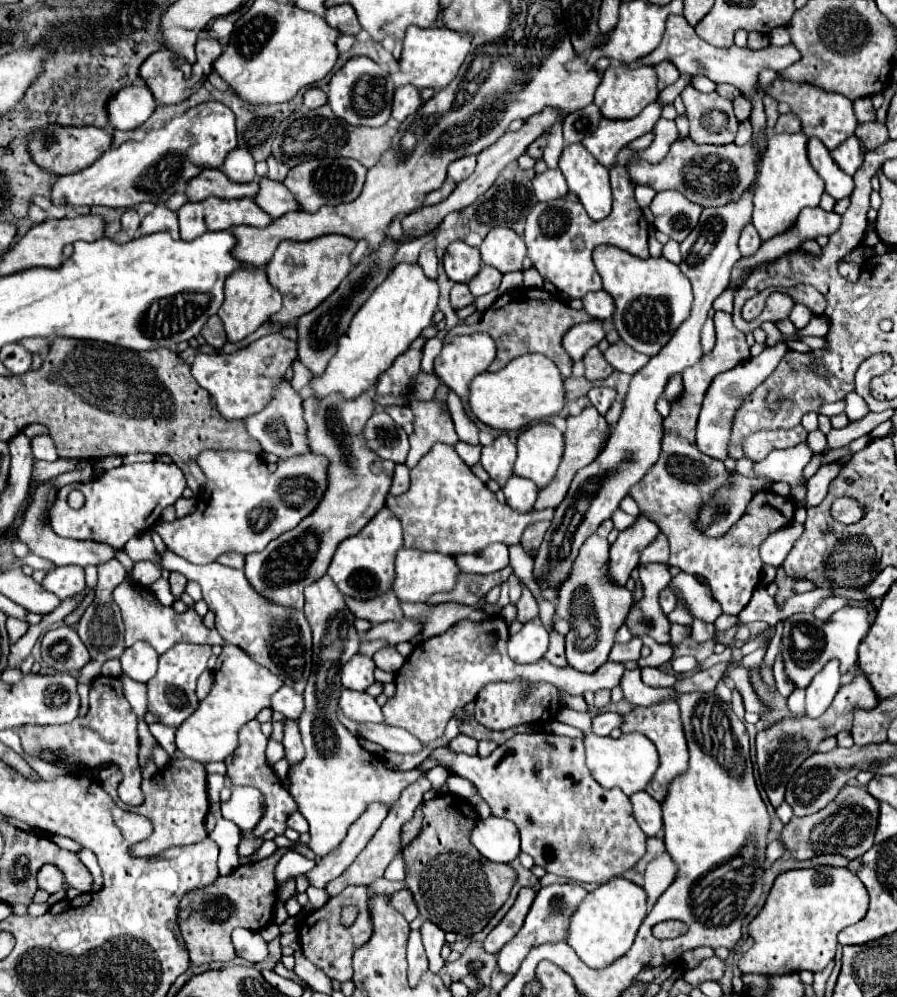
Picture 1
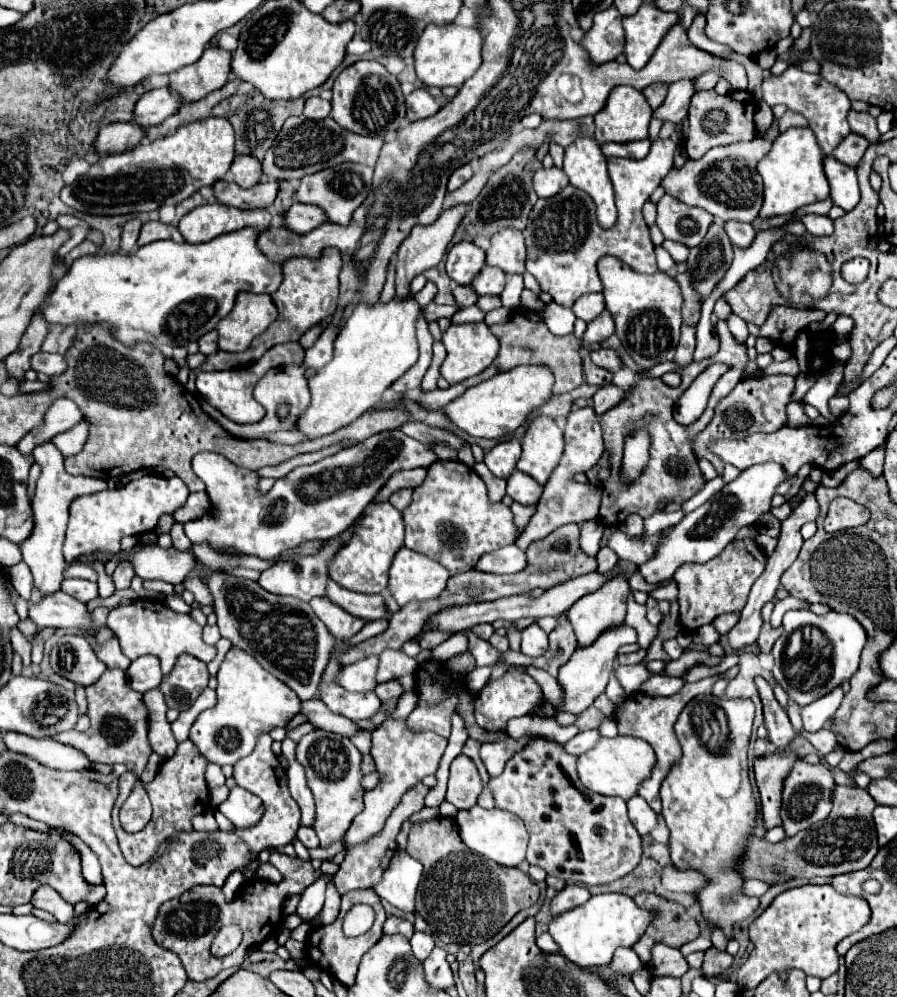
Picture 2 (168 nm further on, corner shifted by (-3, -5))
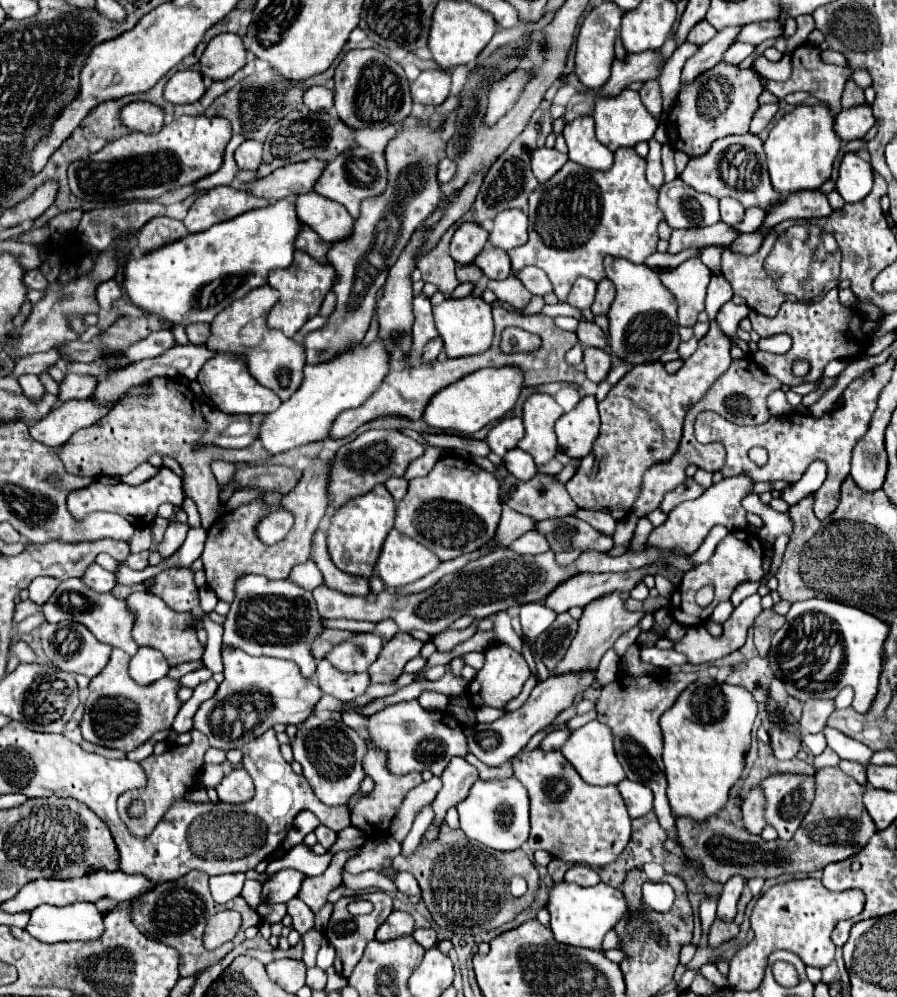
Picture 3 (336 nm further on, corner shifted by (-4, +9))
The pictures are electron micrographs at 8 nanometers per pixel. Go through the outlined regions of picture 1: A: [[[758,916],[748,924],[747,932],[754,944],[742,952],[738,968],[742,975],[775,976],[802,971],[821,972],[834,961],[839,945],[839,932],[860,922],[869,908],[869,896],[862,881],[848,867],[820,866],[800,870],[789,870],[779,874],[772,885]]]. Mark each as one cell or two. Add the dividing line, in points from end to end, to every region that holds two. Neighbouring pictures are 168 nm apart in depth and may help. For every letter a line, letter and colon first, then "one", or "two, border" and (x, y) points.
A: one

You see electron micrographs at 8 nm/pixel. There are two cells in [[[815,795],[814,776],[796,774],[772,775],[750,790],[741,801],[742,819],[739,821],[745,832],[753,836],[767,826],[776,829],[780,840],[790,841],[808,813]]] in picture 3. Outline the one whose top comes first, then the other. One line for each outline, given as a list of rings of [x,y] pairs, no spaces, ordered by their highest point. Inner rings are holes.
[[[778,774],[763,779],[759,784],[764,803],[764,821],[767,826],[776,829],[780,840],[790,841],[808,813],[815,795],[814,776],[796,774]]]
[[[759,786],[750,790],[741,801],[742,819],[739,823],[745,832],[753,836],[760,835],[760,832],[767,827],[764,821],[764,803],[765,799]]]

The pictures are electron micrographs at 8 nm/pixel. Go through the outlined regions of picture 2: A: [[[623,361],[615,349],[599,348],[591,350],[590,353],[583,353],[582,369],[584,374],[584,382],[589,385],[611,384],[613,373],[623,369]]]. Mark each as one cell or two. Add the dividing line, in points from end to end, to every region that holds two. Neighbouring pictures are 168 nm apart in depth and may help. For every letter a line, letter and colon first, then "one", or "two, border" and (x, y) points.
A: two, border (589, 353), (590, 358), (597, 365), (606, 368), (612, 373)

